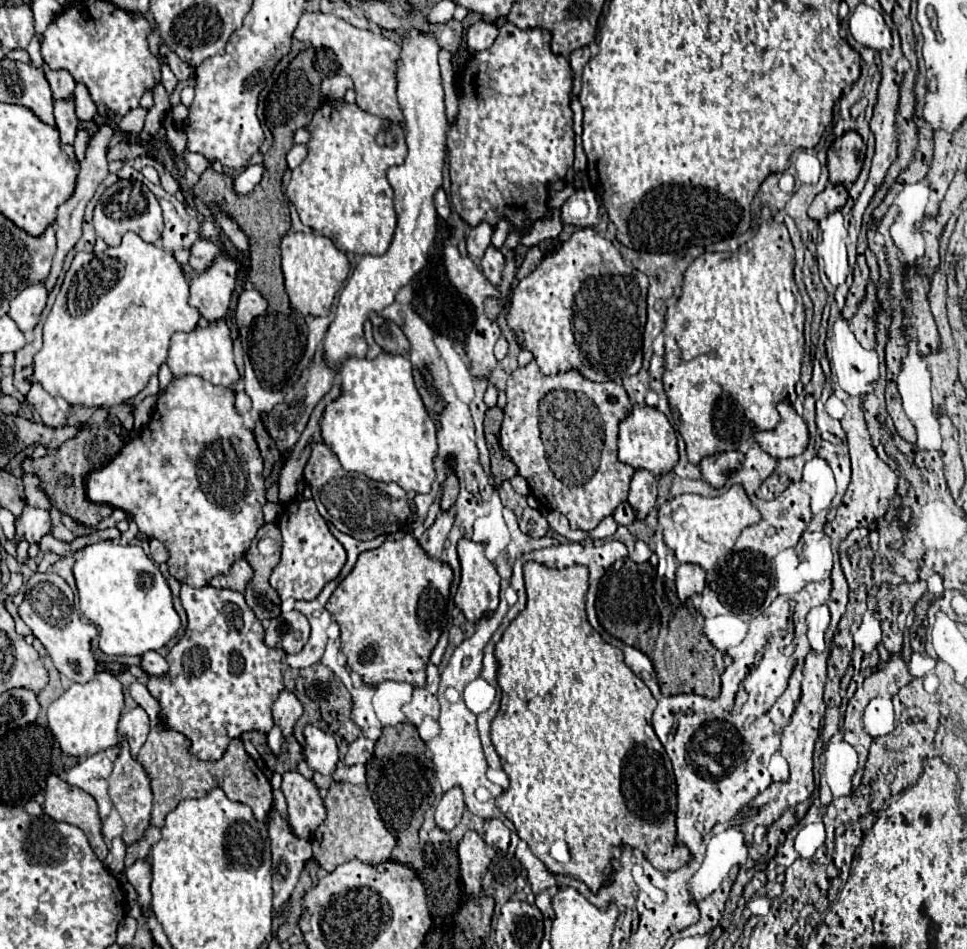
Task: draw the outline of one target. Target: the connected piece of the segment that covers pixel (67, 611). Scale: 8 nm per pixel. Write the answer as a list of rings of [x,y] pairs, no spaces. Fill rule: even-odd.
[[[35,572],[23,586],[23,592],[25,598],[17,612],[21,620],[31,628],[33,636],[43,644],[55,668],[73,682],[89,682],[97,668],[97,662],[91,654],[91,640],[97,636],[97,628],[91,622],[81,620],[73,606],[73,592],[67,582],[57,574]]]

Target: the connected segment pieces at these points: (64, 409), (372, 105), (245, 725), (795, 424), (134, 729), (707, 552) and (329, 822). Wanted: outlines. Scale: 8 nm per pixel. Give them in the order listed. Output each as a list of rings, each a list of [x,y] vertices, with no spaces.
[[[33,384],[29,394],[27,394],[27,402],[33,404],[33,408],[39,412],[41,420],[45,426],[49,428],[63,428],[67,426],[67,416],[71,410],[71,404],[65,402],[63,398],[51,398],[41,384]]]
[[[303,12],[297,30],[293,32],[293,38],[311,44],[311,46],[323,46],[331,48],[341,64],[341,68],[353,78],[355,92],[357,92],[357,106],[361,106],[369,114],[377,114],[395,122],[403,122],[403,114],[395,96],[395,82],[393,82],[393,70],[397,60],[397,42],[387,40],[371,30],[359,30],[345,22],[343,18],[337,18],[333,14],[323,12]]]
[[[187,584],[181,586],[181,604],[187,612],[187,628],[183,638],[169,650],[167,664],[169,674],[151,676],[147,682],[147,690],[161,706],[161,728],[175,730],[183,734],[191,746],[189,752],[201,760],[219,760],[229,742],[239,738],[243,732],[269,732],[275,722],[271,722],[271,706],[277,700],[277,694],[283,690],[283,674],[281,674],[281,658],[283,650],[267,648],[263,642],[263,626],[261,620],[253,614],[253,610],[245,604],[241,592],[233,592],[227,588],[191,588]]]
[[[789,400],[777,404],[781,422],[775,430],[753,430],[753,438],[773,458],[799,456],[809,442],[809,430],[803,418],[793,410]]]
[[[139,706],[133,708],[131,712],[123,714],[121,720],[119,720],[119,726],[117,726],[119,744],[117,744],[115,748],[121,750],[123,742],[127,742],[129,748],[131,748],[131,756],[137,758],[141,746],[143,746],[145,740],[147,740],[149,730],[151,730],[151,726],[149,726],[149,716],[147,716],[147,712],[141,710]]]
[[[733,484],[721,496],[681,494],[659,508],[659,526],[663,528],[665,544],[675,552],[679,562],[693,562],[703,570],[711,570],[717,560],[733,548],[741,530],[759,518],[759,510],[753,508],[741,484]]]
[[[333,784],[329,794],[325,796],[327,820],[313,834],[313,858],[327,870],[333,872],[335,866],[347,862],[349,858],[361,858],[369,864],[381,864],[391,858],[393,848],[397,846],[397,838],[383,824],[379,810],[375,808],[367,786],[351,786],[351,784]]]

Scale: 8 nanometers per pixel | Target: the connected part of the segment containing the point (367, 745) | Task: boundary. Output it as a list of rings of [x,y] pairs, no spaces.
[[[359,736],[351,746],[349,746],[349,750],[347,750],[347,754],[345,754],[345,764],[347,766],[351,766],[351,764],[365,764],[369,758],[371,758],[371,754],[373,754],[373,740],[369,740],[369,738],[365,738],[365,736]]]

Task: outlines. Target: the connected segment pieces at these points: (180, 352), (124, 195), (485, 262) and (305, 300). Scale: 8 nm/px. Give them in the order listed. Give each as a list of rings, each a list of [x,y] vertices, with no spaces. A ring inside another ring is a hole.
[[[219,318],[217,322],[207,324],[205,328],[195,328],[193,332],[175,332],[171,336],[171,346],[169,346],[169,358],[167,364],[173,372],[173,376],[183,376],[183,374],[195,374],[211,384],[219,386],[231,386],[241,378],[235,356],[233,356],[233,338],[227,322]]]
[[[119,180],[101,194],[95,206],[93,226],[97,230],[97,236],[101,236],[109,246],[119,246],[123,234],[129,230],[137,232],[145,242],[155,242],[161,238],[161,232],[163,232],[163,214],[157,198],[145,184]],[[139,194],[141,194],[141,202],[139,202]]]
[[[489,246],[489,250],[485,252],[485,258],[481,260],[481,268],[485,278],[493,284],[493,286],[501,286],[503,280],[503,266],[505,266],[505,258],[499,250],[495,250],[493,246]]]
[[[291,232],[281,242],[281,258],[285,290],[289,294],[291,306],[299,310],[303,316],[327,316],[335,294],[341,290],[345,278],[349,276],[351,266],[347,256],[341,250],[337,250],[337,246],[327,236]]]

